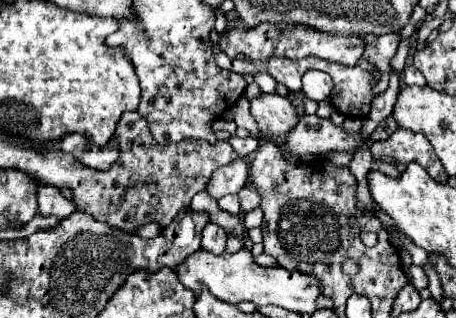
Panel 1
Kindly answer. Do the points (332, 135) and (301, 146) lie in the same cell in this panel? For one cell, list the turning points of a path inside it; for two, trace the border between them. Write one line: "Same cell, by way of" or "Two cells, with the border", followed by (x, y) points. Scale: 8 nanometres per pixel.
Same cell, by way of (320, 142)

